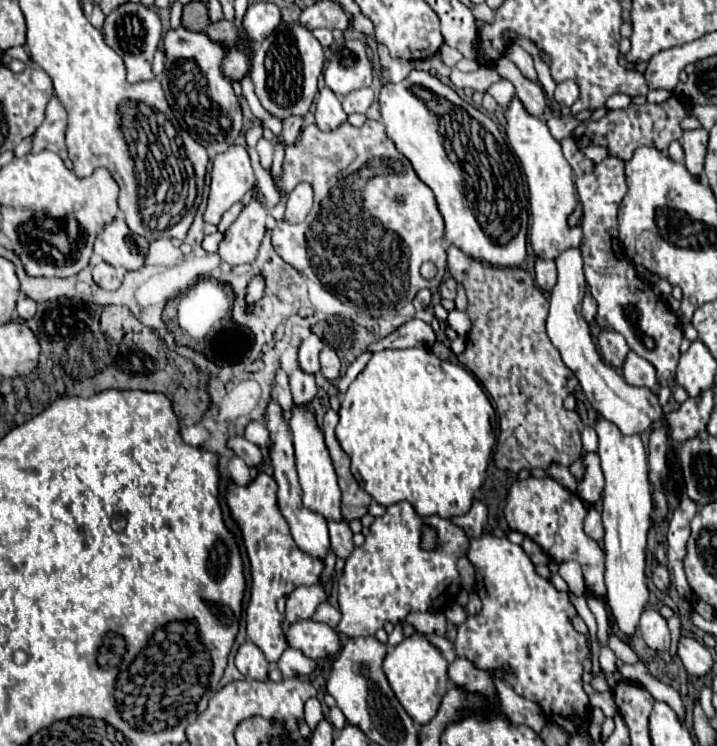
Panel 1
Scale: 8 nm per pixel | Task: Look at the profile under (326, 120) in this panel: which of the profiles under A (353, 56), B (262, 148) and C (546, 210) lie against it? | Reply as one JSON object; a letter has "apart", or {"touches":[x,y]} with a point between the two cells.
{"A":{"touches":[332,90]},"B":"apart","C":"apart"}

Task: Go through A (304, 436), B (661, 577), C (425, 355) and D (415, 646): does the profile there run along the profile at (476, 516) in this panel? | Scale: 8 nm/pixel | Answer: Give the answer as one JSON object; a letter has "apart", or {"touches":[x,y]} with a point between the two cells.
{"A":"apart","B":"apart","C":{"touches":[463,513]},"D":"apart"}

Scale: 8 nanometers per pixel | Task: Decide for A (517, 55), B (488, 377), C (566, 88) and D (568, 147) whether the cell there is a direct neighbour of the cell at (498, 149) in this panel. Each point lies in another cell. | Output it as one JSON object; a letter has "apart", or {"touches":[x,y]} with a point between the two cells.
{"A":"apart","B":{"touches":[479,259]},"C":"apart","D":"apart"}

